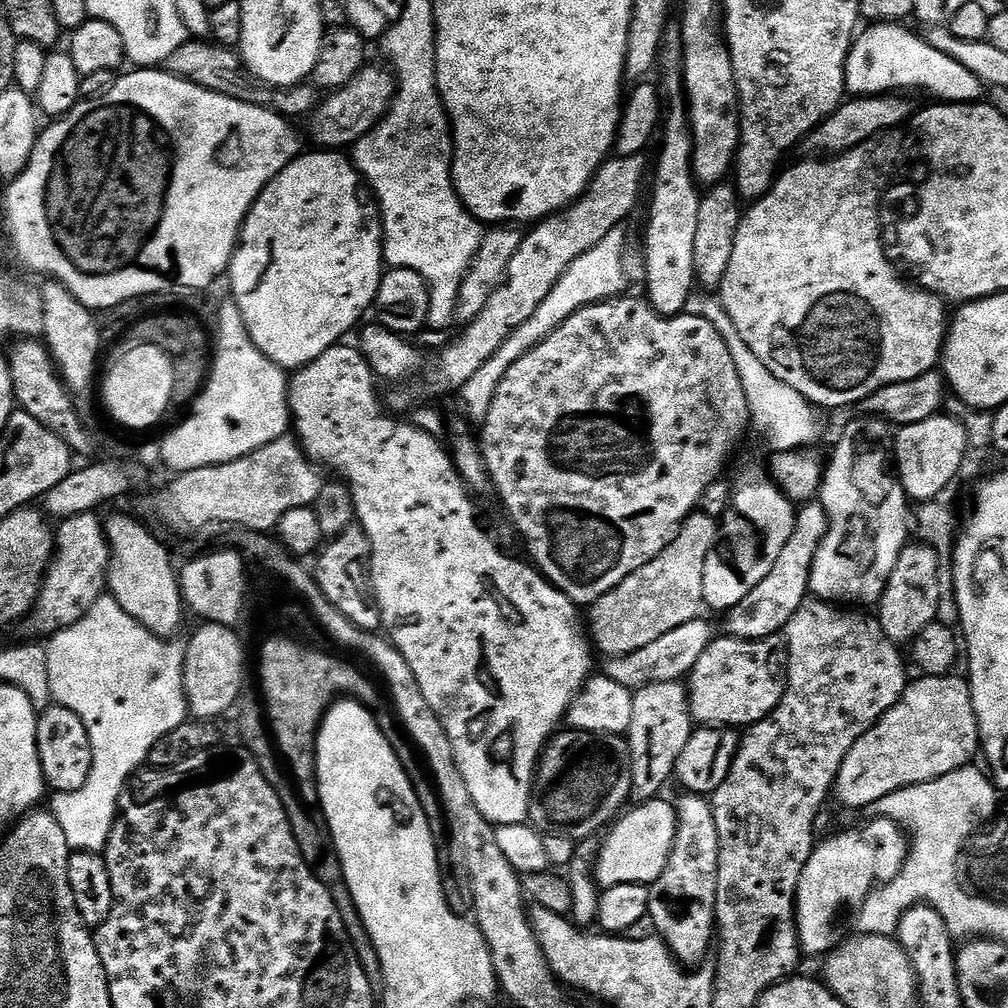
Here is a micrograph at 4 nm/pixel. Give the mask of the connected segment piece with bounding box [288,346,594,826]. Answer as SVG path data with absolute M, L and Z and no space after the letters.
M337 346L326 350L326 354L322 354L305 368L299 369L291 377L288 386L288 407L291 419L294 421L295 435L309 461L328 470L333 468L340 475L337 477L343 478L352 489L356 520L361 530L368 536L371 548L371 553L366 560L366 568L370 573L370 588L374 593L374 600L376 596L377 602L380 603L380 618L389 632L387 635L391 643L395 644L398 651L404 655L410 670L414 670L414 678L418 678L418 686L422 686L422 694L426 694L426 702L434 706L442 726L446 726L446 734L450 734L450 742L454 746L454 754L462 770L462 778L466 778L466 786L470 786L470 794L481 816L493 826L528 824L530 820L528 811L532 808L532 800L534 804L534 785L538 780L538 765L544 755L544 749L548 741L557 735L558 729L565 723L568 711L572 709L577 696L583 691L594 672L593 649L590 647L585 625L584 628L580 625L580 616L576 613L578 605L562 590L555 588L531 563L523 564L522 561L500 552L499 546L484 533L483 526L476 521L476 508L468 497L469 489L461 480L453 457L449 453L448 456L444 453L443 446L439 444L441 441L437 437L421 432L411 422L405 422L385 411L381 397L376 397L378 380L368 361L360 353L359 347L344 347Z

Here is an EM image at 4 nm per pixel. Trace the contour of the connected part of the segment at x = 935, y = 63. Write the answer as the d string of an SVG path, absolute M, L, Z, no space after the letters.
M876 22L853 39L844 67L844 86L853 97L900 94L903 88L929 92L932 98L949 104L971 104L983 97L986 88L977 76L942 50L934 50L923 35L915 36L904 27L908 26L900 22Z

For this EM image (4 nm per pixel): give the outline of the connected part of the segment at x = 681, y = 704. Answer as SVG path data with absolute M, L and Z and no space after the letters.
M683 683L650 684L644 688L637 688L633 698L633 721L626 733L628 750L630 753L630 775L632 778L632 796L643 802L661 795L660 792L676 775L676 763L682 758L682 750L690 742L694 733L694 719L690 692Z

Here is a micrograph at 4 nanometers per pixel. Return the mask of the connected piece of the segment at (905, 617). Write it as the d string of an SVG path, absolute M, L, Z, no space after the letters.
M909 542L904 545L898 566L894 566L894 574L890 574L890 582L878 601L879 622L897 645L904 646L915 640L918 634L922 634L922 630L926 630L926 626L937 619L942 593L940 571L942 565L938 554L929 544Z

